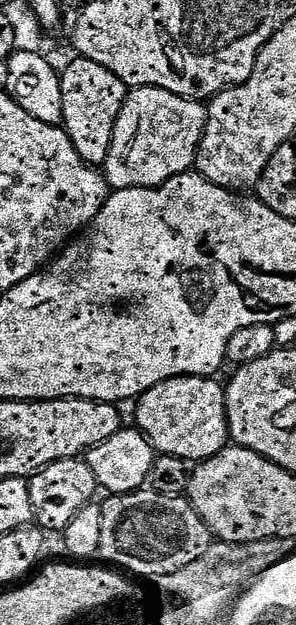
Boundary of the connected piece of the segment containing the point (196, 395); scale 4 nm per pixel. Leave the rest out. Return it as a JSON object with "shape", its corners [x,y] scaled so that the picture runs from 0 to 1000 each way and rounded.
{"shape":[[[720,602],[689,605],[581,605],[459,638],[459,686],[500,701],[534,728],[574,726],[642,742],[720,733],[777,712],[774,653],[760,643],[764,619]]]}

